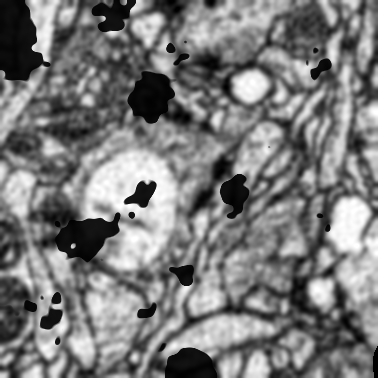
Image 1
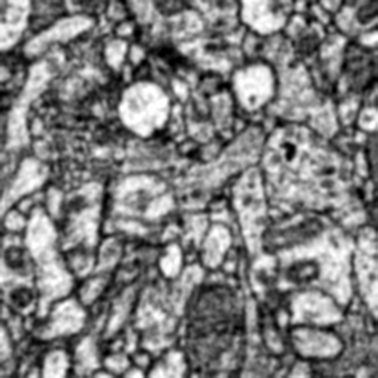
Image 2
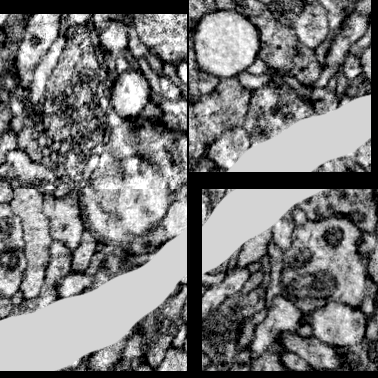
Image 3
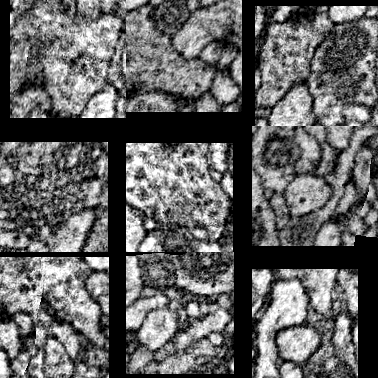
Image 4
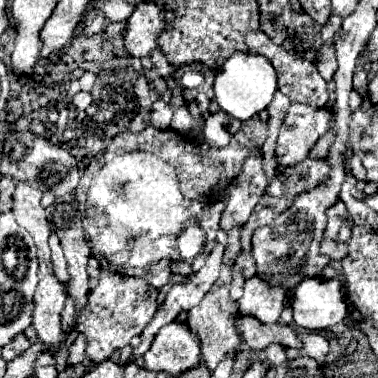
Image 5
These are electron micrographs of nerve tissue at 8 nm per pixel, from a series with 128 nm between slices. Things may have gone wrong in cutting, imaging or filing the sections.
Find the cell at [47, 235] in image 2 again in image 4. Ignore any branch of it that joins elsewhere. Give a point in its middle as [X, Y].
[310, 158]

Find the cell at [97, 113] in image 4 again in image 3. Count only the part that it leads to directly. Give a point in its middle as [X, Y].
[255, 249]

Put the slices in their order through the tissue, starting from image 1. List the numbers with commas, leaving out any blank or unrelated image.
1, 5, 3, 2, 4

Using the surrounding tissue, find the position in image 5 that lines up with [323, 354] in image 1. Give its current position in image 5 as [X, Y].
[334, 354]

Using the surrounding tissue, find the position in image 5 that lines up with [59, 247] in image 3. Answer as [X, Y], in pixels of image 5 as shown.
[69, 270]

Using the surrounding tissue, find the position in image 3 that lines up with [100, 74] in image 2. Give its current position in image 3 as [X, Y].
[90, 65]

